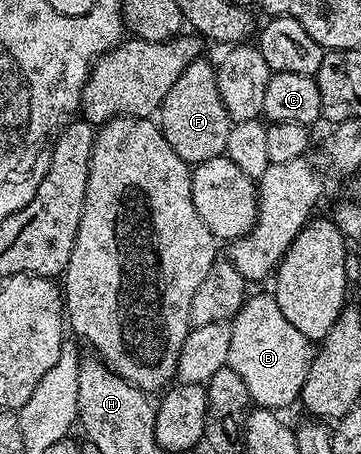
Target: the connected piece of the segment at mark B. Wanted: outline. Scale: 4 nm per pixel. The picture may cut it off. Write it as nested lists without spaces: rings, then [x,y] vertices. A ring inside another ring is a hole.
[[[269,292],[247,296],[232,319],[227,366],[244,379],[251,402],[257,408],[283,411],[293,401],[295,404],[301,398],[304,379],[308,379],[308,367],[315,352],[311,341],[284,319],[280,303],[276,303]]]

